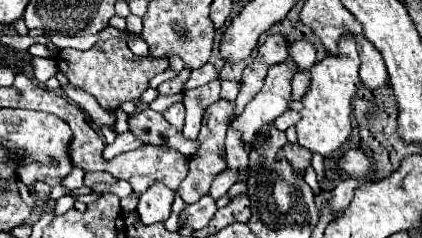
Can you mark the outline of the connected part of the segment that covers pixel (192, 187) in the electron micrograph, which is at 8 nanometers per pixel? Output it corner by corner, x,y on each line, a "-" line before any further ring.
220,99
214,105
210,105
204,113
204,121
202,121
202,129
198,135
198,141
202,143
200,149
190,157
190,171
188,177
180,183
178,187
178,195
184,199
184,203
194,203
198,201
204,193
208,193
212,179
226,169
226,159
224,159
224,137
226,137
226,129
228,129
228,121
234,113
234,103

